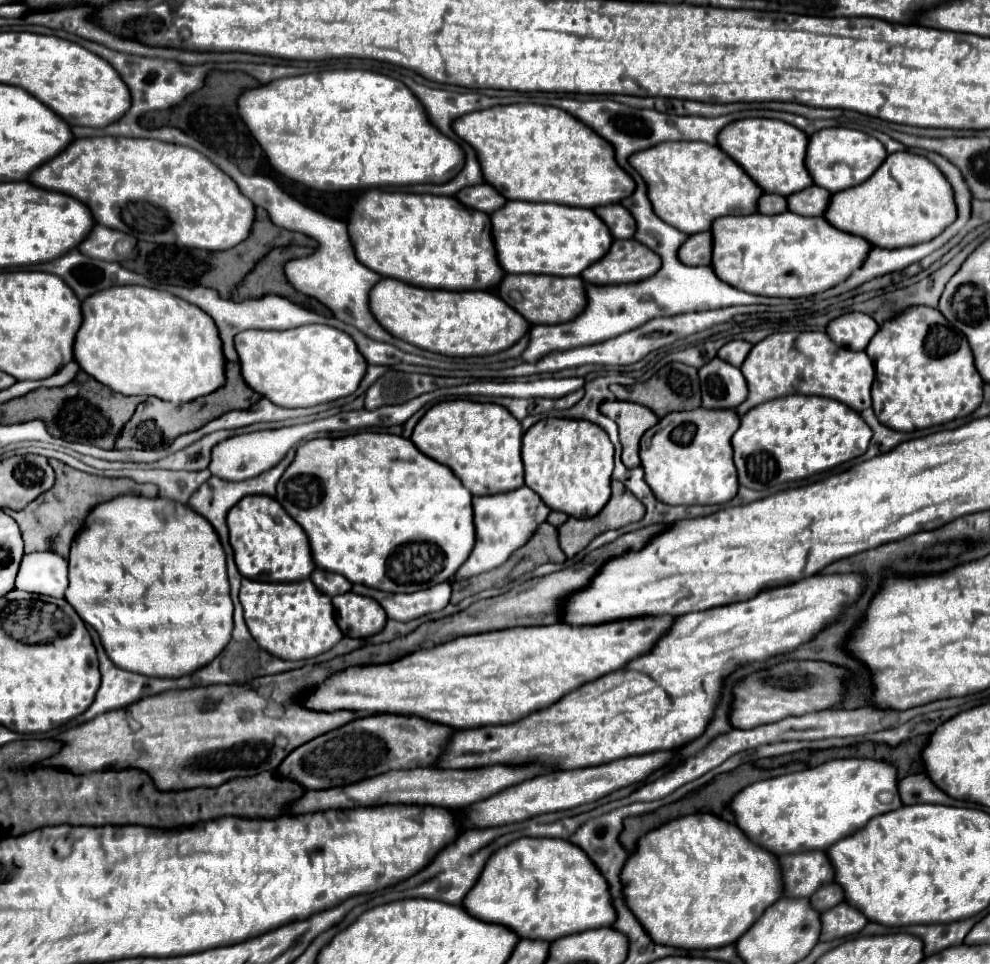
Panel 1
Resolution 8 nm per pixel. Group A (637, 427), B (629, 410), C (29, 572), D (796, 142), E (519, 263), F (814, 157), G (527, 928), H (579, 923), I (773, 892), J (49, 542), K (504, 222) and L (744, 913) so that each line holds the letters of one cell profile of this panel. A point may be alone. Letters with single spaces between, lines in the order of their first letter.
A B
C
D
E K
F
G H
I L
J

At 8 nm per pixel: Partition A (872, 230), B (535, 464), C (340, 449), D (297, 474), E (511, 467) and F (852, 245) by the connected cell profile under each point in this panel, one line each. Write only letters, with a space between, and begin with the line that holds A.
A
B
C D
E
F

